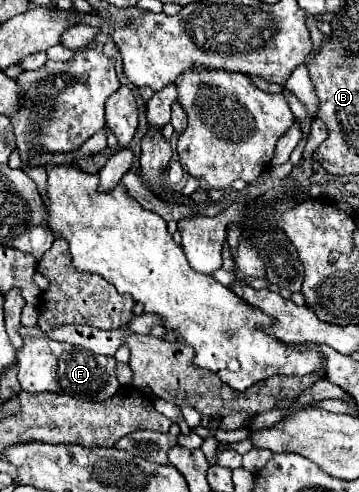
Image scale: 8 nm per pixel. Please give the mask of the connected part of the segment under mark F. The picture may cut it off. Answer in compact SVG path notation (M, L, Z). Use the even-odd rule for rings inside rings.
M26 337L24 349L18 355L18 381L24 391L40 393L68 393L70 397L84 401L106 401L118 389L116 379L116 359L96 355L92 351L74 347L70 343L60 343L50 337Z

